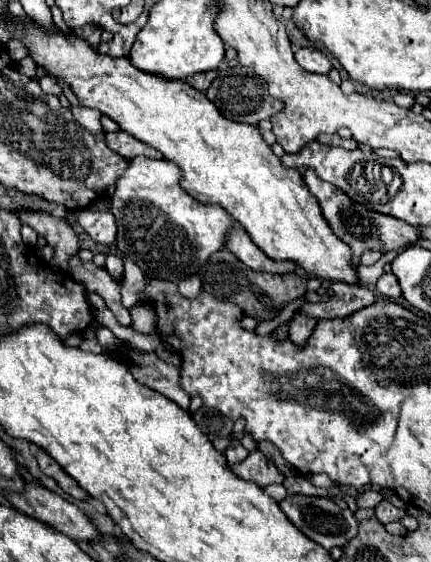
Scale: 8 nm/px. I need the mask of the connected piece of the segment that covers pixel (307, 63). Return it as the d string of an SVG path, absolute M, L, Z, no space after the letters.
M301 47L295 53L295 61L309 73L329 73L329 69L331 69L331 63L325 57L325 53L321 53L319 49L313 49L313 47Z

